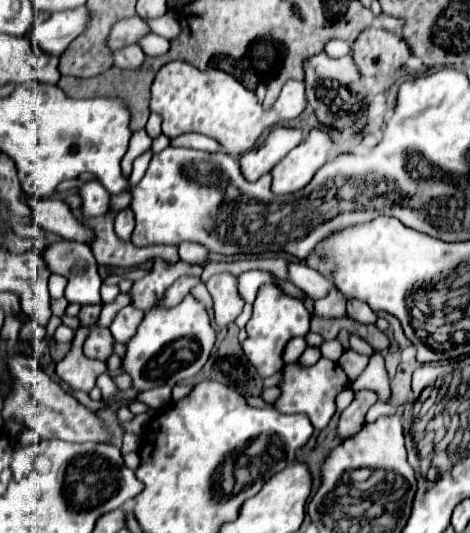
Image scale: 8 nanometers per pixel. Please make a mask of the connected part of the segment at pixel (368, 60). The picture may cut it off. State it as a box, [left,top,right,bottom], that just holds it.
[352,27,412,77]

